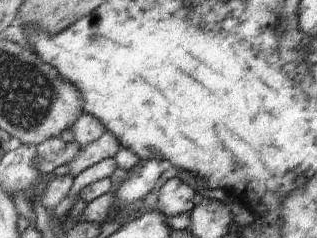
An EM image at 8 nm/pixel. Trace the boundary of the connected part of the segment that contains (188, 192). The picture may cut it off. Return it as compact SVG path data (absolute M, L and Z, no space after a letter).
M177 177L166 181L158 193L157 210L168 216L191 212L198 199L193 187Z

